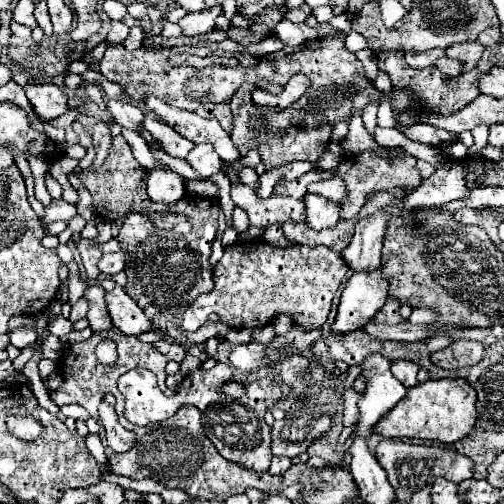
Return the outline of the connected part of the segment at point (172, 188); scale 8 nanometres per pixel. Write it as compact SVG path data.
M156 167L148 173L148 197L158 203L176 203L184 197L184 181L182 177L166 167Z

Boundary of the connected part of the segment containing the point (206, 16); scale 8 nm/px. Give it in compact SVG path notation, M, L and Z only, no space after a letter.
M222 5L220 7L212 7L212 9L204 9L198 13L188 13L186 17L180 19L180 27L184 31L184 35L196 35L196 33L206 33L214 29L214 21L216 17L222 15Z

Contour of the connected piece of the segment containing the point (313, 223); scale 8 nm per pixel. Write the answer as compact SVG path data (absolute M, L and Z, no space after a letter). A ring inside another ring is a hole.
M306 193L304 203L306 203L308 227L320 231L320 229L336 227L336 223L340 221L340 211L342 211L342 207L340 207L338 203L334 203L334 201L324 199L322 195Z

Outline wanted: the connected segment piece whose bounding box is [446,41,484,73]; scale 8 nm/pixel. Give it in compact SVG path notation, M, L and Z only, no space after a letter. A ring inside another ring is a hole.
M472 41L472 43L458 43L458 45L452 45L446 49L446 55L452 57L452 59L462 59L464 63L464 71L472 71L476 65L478 65L478 59L482 57L482 51L484 47L478 45L478 41Z

